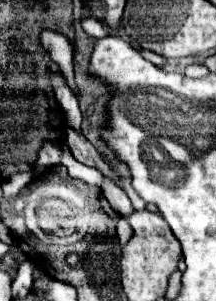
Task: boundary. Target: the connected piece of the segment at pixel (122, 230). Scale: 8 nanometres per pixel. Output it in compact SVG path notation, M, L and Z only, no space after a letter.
M121 217L119 219L119 223L117 223L117 241L119 241L119 245L123 247L127 241L129 241L129 237L133 235L133 231L129 229L129 223Z

